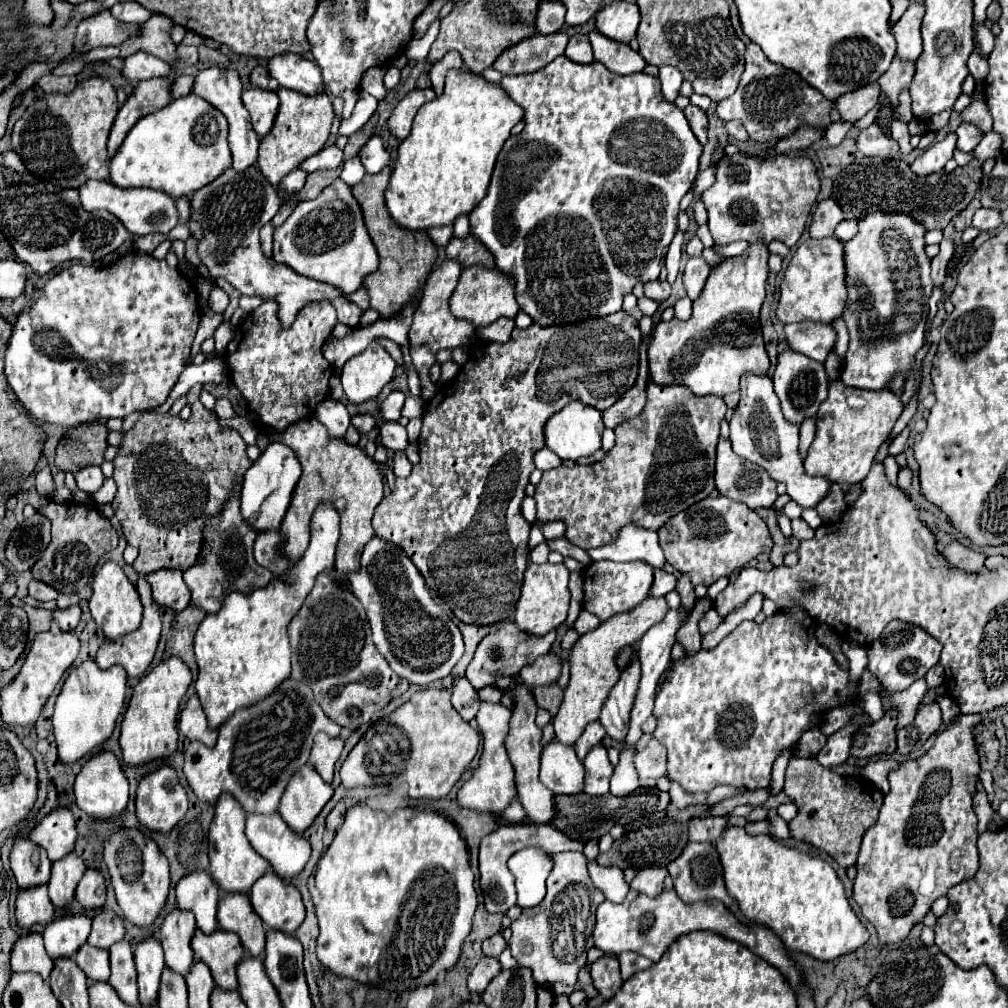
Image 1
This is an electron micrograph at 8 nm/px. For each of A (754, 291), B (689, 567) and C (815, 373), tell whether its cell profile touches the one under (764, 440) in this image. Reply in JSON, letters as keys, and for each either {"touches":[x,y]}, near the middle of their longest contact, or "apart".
{"A":{"touches":[750,372]},"B":"apart","C":{"touches":[779,403]}}

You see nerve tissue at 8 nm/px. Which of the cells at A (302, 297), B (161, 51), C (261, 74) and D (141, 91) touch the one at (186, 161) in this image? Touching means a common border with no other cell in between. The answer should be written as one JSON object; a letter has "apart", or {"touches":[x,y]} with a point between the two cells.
{"A":{"touches":[210,182]},"B":"apart","C":"apart","D":{"touches":[135,124]}}

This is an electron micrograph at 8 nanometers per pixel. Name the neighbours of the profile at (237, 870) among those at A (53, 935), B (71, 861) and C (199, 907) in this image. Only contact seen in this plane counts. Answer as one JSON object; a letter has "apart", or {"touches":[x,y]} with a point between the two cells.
{"A":"apart","B":"apart","C":{"touches":[214,882]}}

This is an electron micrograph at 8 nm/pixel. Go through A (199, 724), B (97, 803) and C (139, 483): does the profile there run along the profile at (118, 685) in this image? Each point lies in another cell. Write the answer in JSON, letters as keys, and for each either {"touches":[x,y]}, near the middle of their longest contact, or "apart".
{"A":"apart","B":{"touches":[92,755]},"C":"apart"}

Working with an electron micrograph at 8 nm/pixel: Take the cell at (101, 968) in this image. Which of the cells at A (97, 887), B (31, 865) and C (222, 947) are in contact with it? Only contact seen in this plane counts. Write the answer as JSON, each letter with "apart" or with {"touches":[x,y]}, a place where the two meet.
{"A":"apart","B":"apart","C":"apart"}

